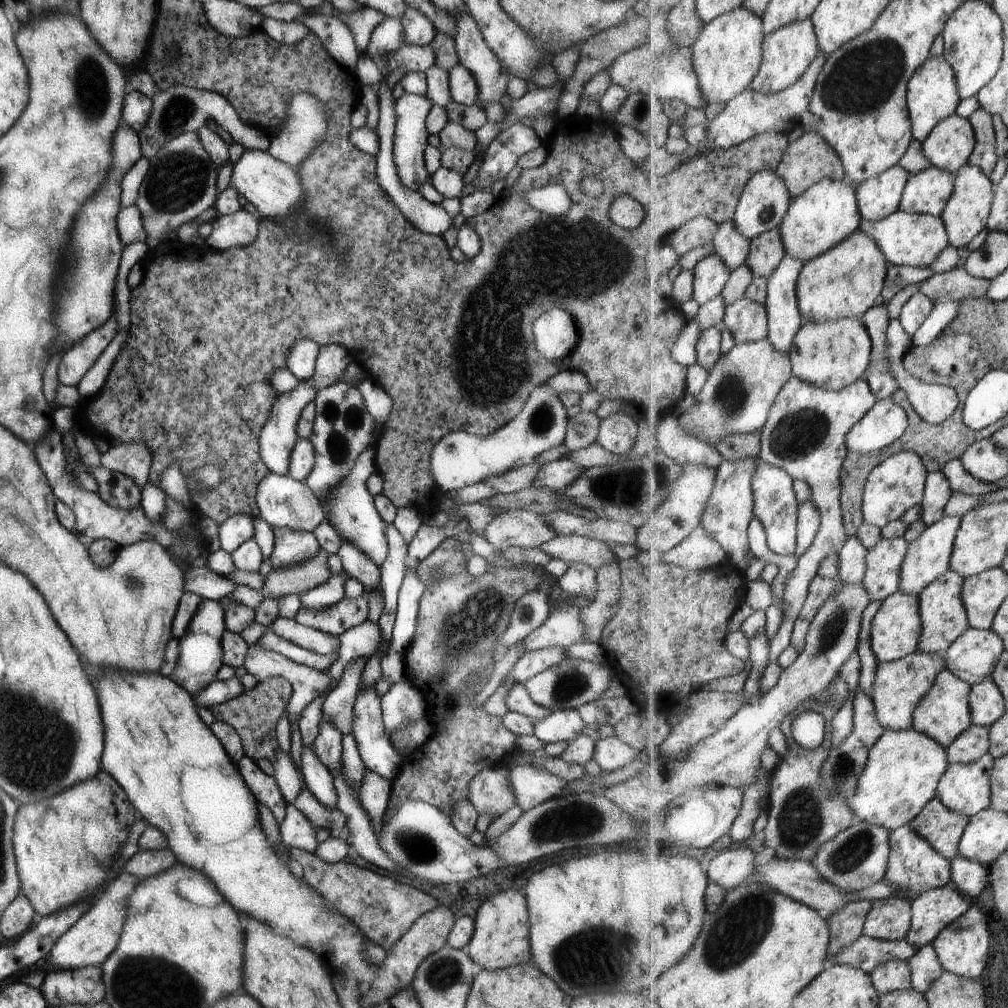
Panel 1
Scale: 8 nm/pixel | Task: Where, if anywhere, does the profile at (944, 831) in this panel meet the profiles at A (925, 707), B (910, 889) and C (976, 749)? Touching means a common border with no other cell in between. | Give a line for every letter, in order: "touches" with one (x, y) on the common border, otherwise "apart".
A: apart
B: touches (929, 843)
C: apart

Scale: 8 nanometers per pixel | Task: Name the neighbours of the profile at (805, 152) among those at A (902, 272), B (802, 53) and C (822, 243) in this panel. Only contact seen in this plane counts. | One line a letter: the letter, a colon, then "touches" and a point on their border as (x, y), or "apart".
A: apart
B: apart
C: touches (817, 182)

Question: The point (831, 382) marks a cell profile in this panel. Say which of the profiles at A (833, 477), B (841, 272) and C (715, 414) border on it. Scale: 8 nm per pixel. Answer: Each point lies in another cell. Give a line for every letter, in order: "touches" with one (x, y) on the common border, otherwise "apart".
A: touches (824, 388)
B: touches (832, 320)
C: touches (791, 364)

